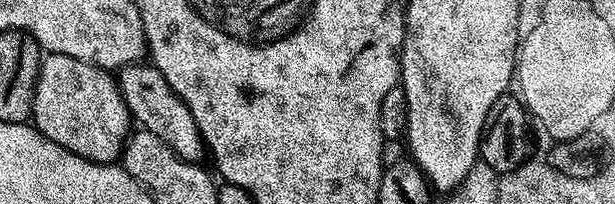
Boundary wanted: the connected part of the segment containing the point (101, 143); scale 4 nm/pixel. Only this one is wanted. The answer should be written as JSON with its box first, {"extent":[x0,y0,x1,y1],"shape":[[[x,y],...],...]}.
{"extent":[30,52,134,164],"shape":[[[53,52],[47,53],[41,59],[30,120],[41,134],[50,138],[50,142],[58,142],[58,146],[95,164],[117,163],[134,128],[132,115],[128,113],[119,83],[114,79],[111,71],[87,64],[78,58],[70,58],[66,54]]]}

